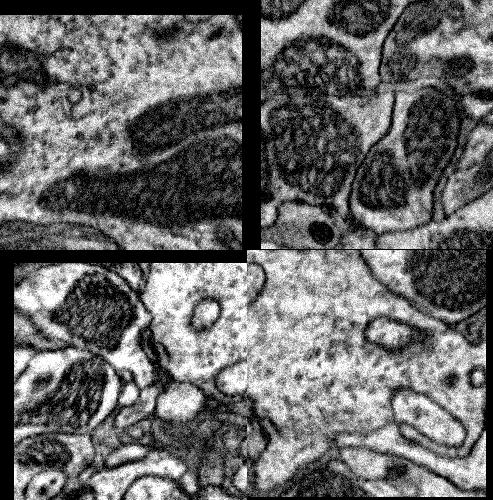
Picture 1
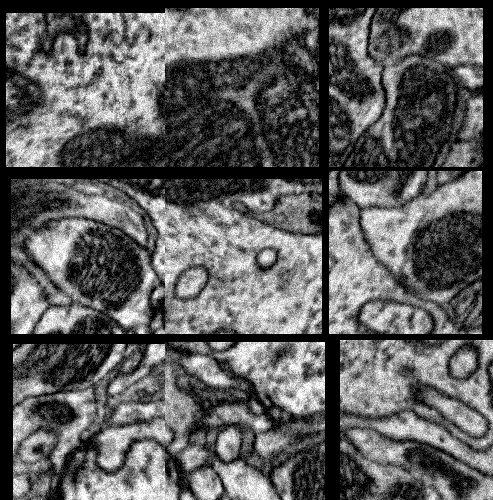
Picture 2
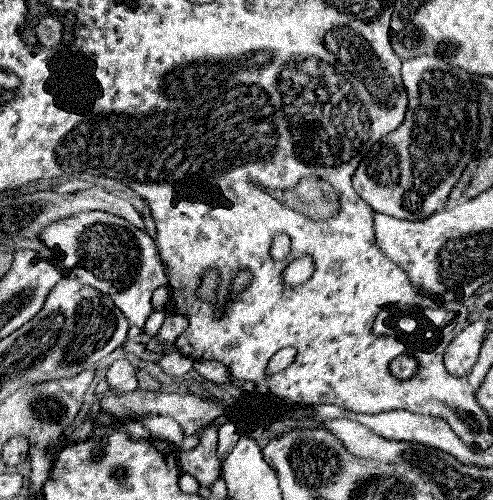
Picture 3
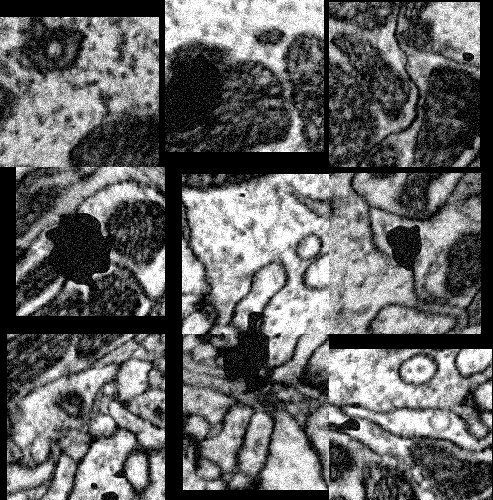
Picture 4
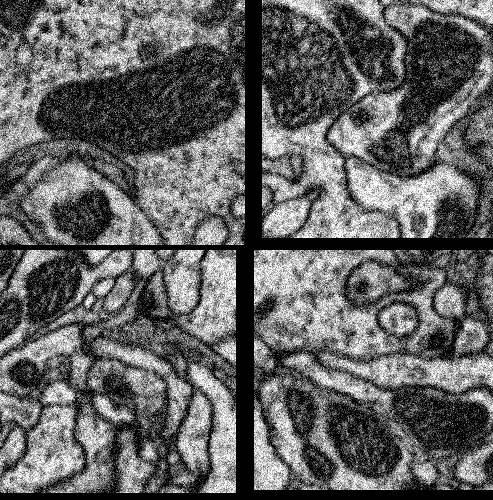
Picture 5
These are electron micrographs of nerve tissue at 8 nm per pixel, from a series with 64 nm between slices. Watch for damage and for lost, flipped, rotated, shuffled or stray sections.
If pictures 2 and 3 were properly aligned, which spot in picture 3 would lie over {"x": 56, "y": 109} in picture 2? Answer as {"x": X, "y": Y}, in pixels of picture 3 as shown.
{"x": 47, "y": 101}

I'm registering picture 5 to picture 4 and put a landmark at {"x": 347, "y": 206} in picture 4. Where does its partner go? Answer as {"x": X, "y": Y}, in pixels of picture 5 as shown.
{"x": 327, "y": 158}

